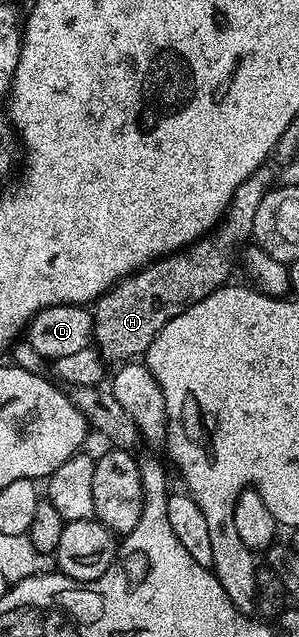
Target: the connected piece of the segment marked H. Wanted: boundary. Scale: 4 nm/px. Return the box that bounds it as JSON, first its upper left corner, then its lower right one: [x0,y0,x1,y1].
[93,166,275,362]

